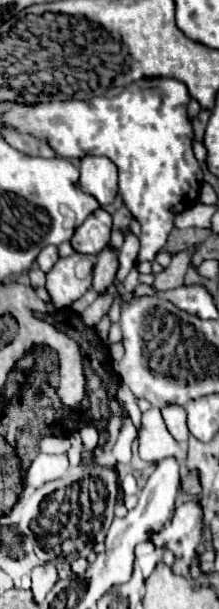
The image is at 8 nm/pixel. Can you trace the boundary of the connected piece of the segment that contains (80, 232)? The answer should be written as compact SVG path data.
M99 208L91 214L73 234L71 246L81 254L99 254L109 244L111 234L111 216Z

